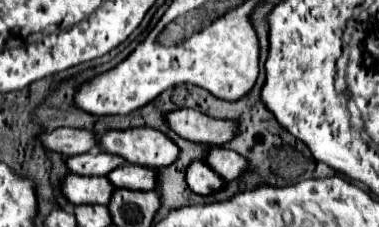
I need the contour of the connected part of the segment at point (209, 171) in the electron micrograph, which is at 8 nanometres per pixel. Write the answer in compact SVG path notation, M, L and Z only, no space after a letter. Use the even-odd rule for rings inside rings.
M193 162L187 168L187 184L195 194L209 196L225 186L225 180L205 162Z

